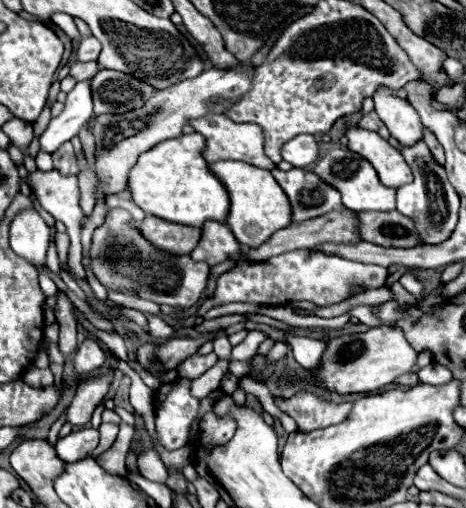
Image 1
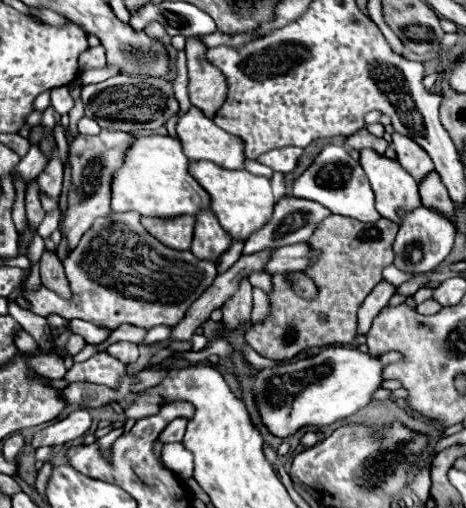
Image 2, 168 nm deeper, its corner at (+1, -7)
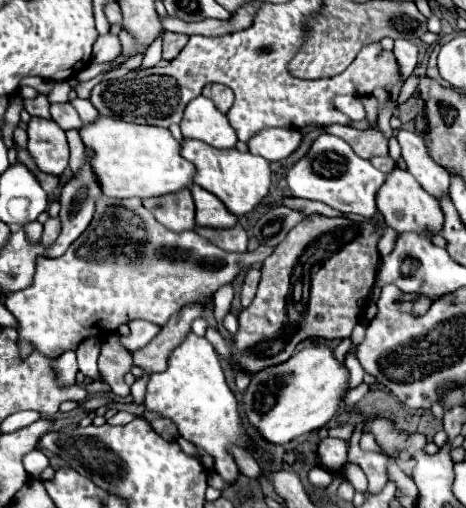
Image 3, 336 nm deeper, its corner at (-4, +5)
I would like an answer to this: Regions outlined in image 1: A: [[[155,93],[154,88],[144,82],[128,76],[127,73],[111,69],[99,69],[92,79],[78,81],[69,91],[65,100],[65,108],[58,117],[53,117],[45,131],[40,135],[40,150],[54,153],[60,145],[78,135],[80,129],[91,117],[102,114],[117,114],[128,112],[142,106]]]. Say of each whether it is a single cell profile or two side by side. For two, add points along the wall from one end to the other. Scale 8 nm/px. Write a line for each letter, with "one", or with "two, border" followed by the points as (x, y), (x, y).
A: two, border (93, 78), (90, 88), (92, 110), (95, 115)

